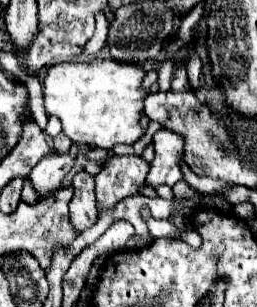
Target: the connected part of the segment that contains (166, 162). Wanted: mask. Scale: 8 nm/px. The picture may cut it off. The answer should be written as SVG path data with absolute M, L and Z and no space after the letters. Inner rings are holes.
M159 129L153 135L153 147L155 147L155 159L151 161L151 169L147 173L147 187L159 187L159 185L169 185L173 187L183 175L179 169L181 161L181 149L183 149L183 139L181 135L169 131L169 129Z

